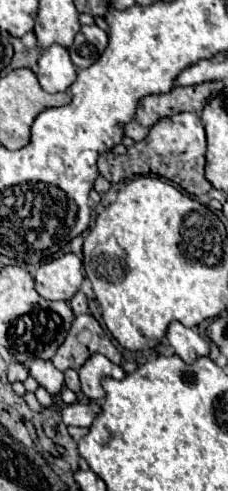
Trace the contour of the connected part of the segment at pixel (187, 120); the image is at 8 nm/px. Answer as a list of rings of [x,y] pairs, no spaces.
[[[177,113],[165,119],[159,119],[151,129],[149,135],[127,149],[125,155],[113,155],[111,151],[103,153],[97,161],[99,175],[103,175],[109,183],[117,183],[119,175],[135,177],[135,175],[161,175],[177,185],[181,185],[187,193],[199,197],[209,193],[211,183],[205,179],[205,129],[197,113]]]

